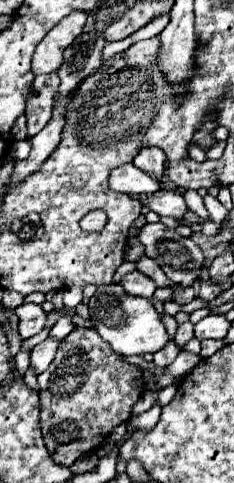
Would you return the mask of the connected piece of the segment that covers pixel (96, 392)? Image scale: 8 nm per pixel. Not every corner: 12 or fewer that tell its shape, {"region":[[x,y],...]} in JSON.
{"region":[[75,328],[39,374],[41,432],[71,466],[105,444],[143,372]]}

